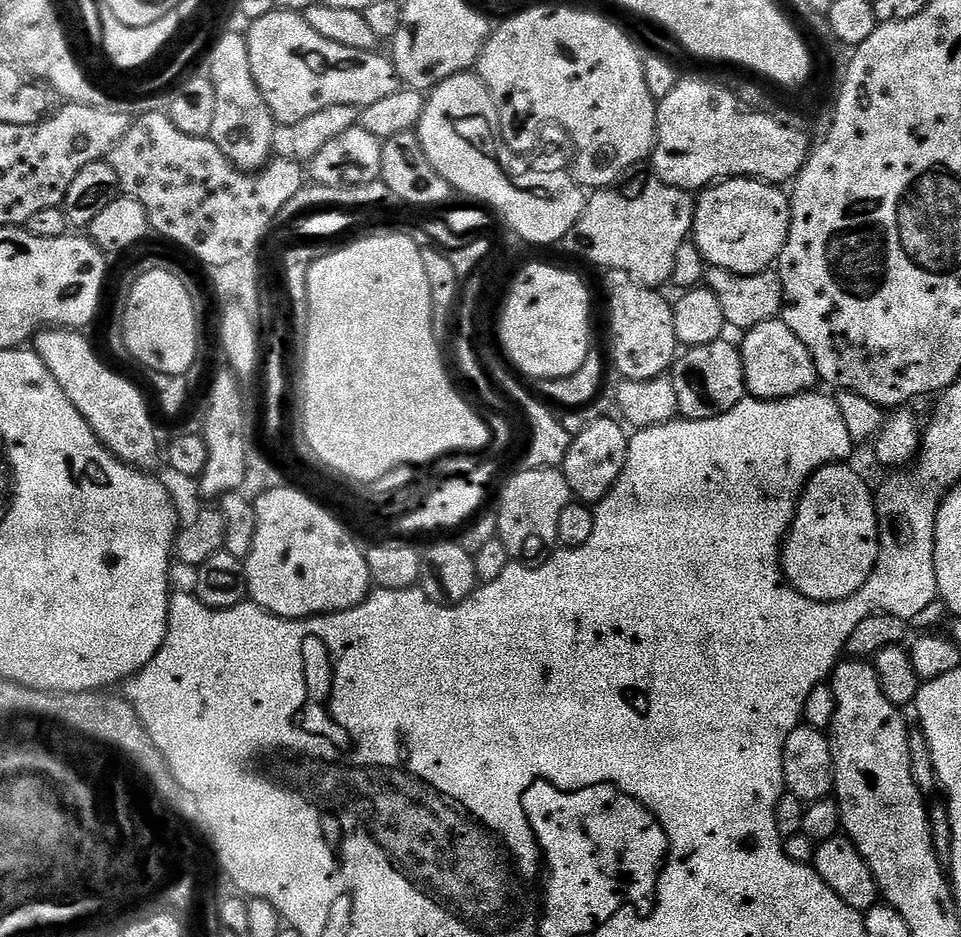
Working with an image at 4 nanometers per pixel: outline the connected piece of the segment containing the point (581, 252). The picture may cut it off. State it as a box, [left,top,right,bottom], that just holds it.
[562,178,696,289]

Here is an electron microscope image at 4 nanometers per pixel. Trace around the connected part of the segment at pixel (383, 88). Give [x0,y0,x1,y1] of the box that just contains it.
[247,10,402,124]

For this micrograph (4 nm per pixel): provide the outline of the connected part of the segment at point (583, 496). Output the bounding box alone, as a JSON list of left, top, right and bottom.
[562,419,630,506]

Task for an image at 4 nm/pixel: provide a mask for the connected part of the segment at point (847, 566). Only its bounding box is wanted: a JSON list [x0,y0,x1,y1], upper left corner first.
[780,464,881,602]

